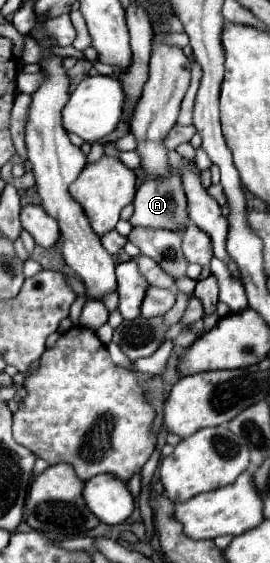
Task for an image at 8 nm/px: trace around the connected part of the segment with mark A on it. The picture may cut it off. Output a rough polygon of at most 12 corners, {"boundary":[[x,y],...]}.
{"boundary":[[179,174],[143,182],[131,226],[177,230],[187,218]]}

